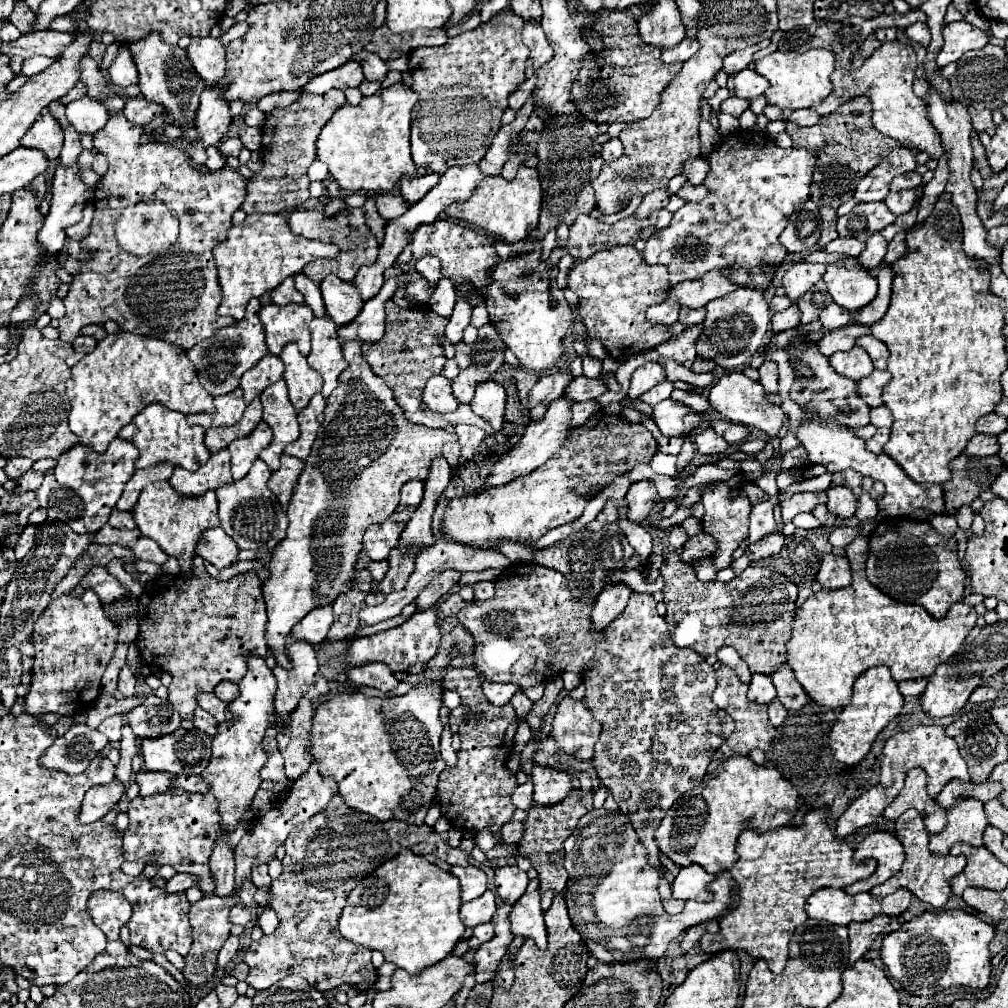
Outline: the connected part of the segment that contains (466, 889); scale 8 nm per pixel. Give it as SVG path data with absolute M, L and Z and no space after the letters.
M452 866L450 872L460 880L464 902L482 896L488 888L488 878L486 878L484 870L476 868L476 866Z

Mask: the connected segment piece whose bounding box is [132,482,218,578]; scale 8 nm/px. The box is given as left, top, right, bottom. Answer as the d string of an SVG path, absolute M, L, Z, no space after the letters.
M168 482L148 484L142 490L132 514L138 524L138 530L146 538L152 538L168 556L178 558L182 578L190 576L192 572L192 560L196 556L196 546L202 540L202 532L218 526L218 504L214 492L206 492L198 498L184 498L178 492L174 492L174 488Z

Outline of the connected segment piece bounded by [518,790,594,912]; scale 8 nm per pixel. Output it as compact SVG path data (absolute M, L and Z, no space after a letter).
M572 790L566 800L556 806L532 806L528 810L528 820L524 822L524 840L518 844L520 852L530 860L532 868L536 868L540 878L540 894L542 894L542 910L546 912L552 904L552 898L566 888L566 870L564 870L564 840L572 834L578 820L588 814L592 806L592 790Z

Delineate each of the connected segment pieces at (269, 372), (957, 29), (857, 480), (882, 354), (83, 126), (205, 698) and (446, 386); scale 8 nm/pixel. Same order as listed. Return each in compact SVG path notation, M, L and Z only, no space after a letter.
M268 354L264 356L254 368L250 368L240 382L240 388L244 390L244 400L246 404L250 404L256 396L260 396L264 392L264 388L268 388L270 384L278 382L284 374L284 364L278 356Z
M952 22L944 28L944 46L936 56L936 62L940 68L944 68L950 62L956 62L966 54L968 50L980 50L990 42L990 36L972 26L970 22Z
M854 470L832 474L832 484L840 484L840 486L850 488L856 498L862 494L862 476L858 472L854 472Z
M860 336L856 340L856 346L864 348L868 352L868 356L872 358L874 368L880 368L880 370L886 368L886 360L888 360L890 352L888 352L886 344L882 344L878 338L874 338L874 336Z
M84 96L82 100L70 102L66 106L66 116L68 116L70 124L76 128L76 132L90 134L90 136L94 136L98 130L102 130L108 120L108 112L106 112L104 104L96 102L94 98L88 98L88 96Z
M200 694L200 696L198 696L198 704L200 704L204 710L208 710L216 720L218 720L218 716L222 716L222 720L230 720L230 716L226 716L228 704L222 702L222 700L218 700L216 694Z
M442 374L432 376L424 388L424 404L434 412L454 412L458 400L452 396L450 380Z

